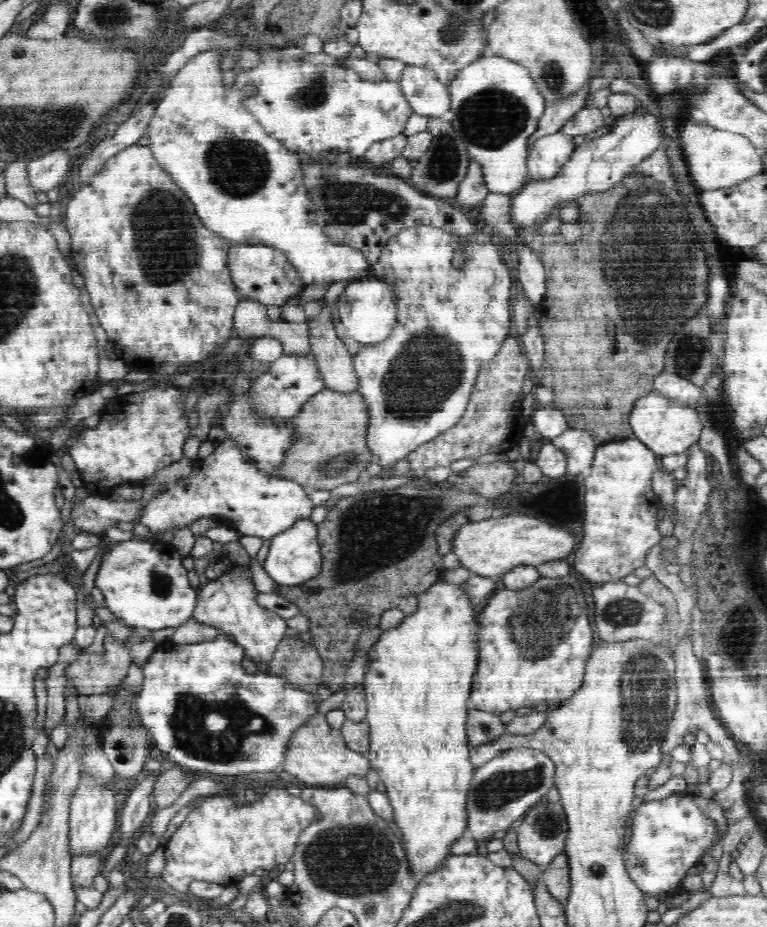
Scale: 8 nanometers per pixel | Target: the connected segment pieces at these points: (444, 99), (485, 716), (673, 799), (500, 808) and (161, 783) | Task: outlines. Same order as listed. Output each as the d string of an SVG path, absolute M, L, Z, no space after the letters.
M407 65L398 81L414 113L440 117L450 110L447 85L440 83L427 68Z
M469 709L466 730L469 746L476 747L488 744L506 734L506 724L502 723L499 714Z
M674 793L662 800L644 801L632 818L632 837L626 853L625 867L637 888L646 894L668 894L678 890L684 876L694 868L700 858L720 842L718 826L702 814L694 797Z
M518 747L509 748L499 752L486 764L475 769L467 792L467 827L466 834L475 842L492 839L498 831L506 831L511 828L513 822L521 816L525 816L538 801L548 794L553 786L556 765L546 756L546 753L538 749Z
M174 766L170 770L164 770L157 777L157 782L154 784L152 798L158 805L157 809L164 809L166 806L172 806L180 794L190 786L192 778L184 778L188 776L180 766Z

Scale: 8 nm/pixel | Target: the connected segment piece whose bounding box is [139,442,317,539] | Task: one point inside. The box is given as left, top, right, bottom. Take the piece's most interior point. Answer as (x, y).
(225, 485)

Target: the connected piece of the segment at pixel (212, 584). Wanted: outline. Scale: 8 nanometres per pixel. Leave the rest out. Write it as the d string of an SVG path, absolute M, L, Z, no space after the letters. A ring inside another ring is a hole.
M238 568L228 570L220 578L210 580L210 582L204 584L200 594L197 594L193 619L195 622L209 624L217 630L222 630L226 636L234 638L235 643L245 650L246 658L257 663L260 668L265 668L279 640L282 640L286 634L288 625L286 625L286 619L263 608L262 604L258 604L257 597L258 590L254 588L250 576L246 576Z

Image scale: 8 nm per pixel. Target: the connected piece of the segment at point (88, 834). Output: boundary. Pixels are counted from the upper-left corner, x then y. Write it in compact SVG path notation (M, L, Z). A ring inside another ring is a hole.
M80 776L80 782L70 802L70 855L72 858L80 856L101 855L108 846L116 826L116 798L117 789L106 788L105 784L98 784L89 776Z

